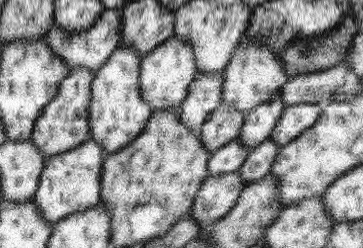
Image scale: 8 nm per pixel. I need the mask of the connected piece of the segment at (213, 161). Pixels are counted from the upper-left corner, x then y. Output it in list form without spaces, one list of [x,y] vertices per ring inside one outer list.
[[[238,138],[224,144],[208,158],[208,176],[219,176],[238,171],[249,151],[250,149],[244,146]]]

